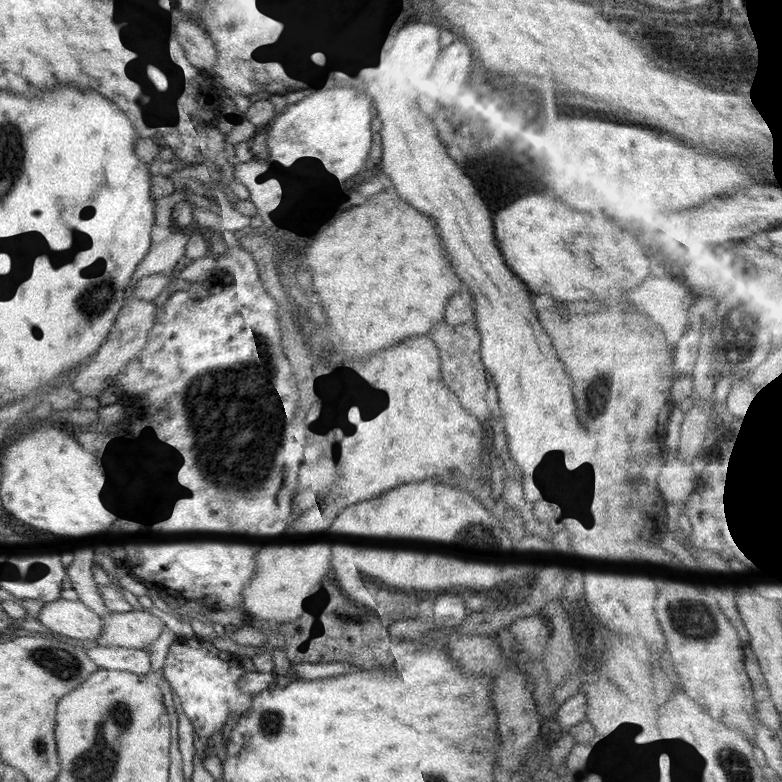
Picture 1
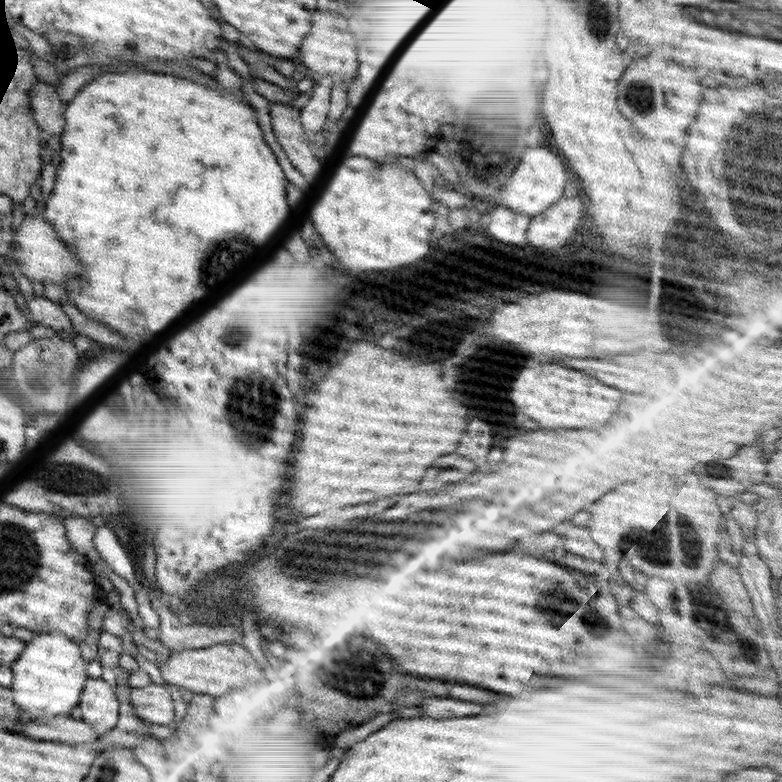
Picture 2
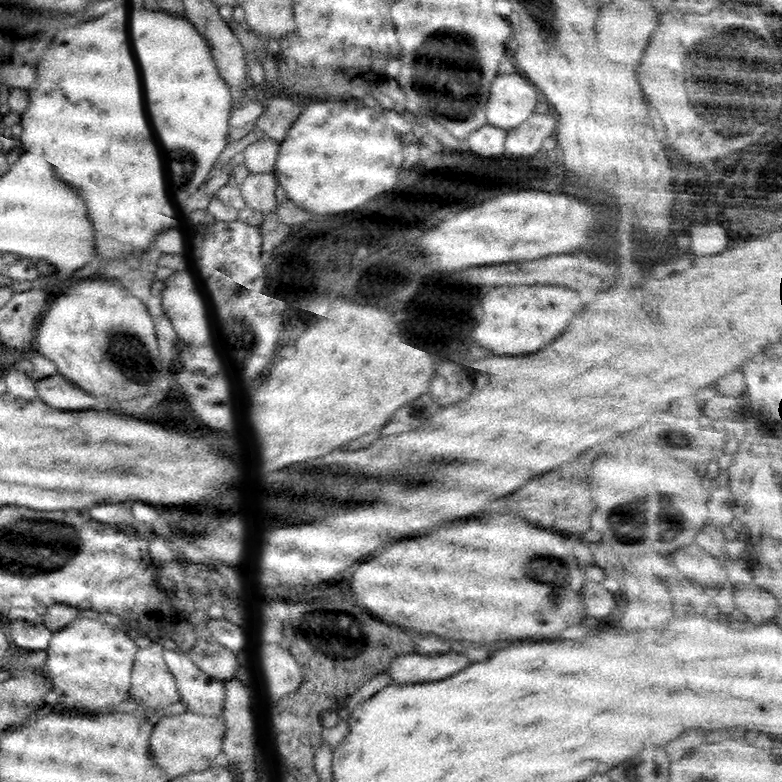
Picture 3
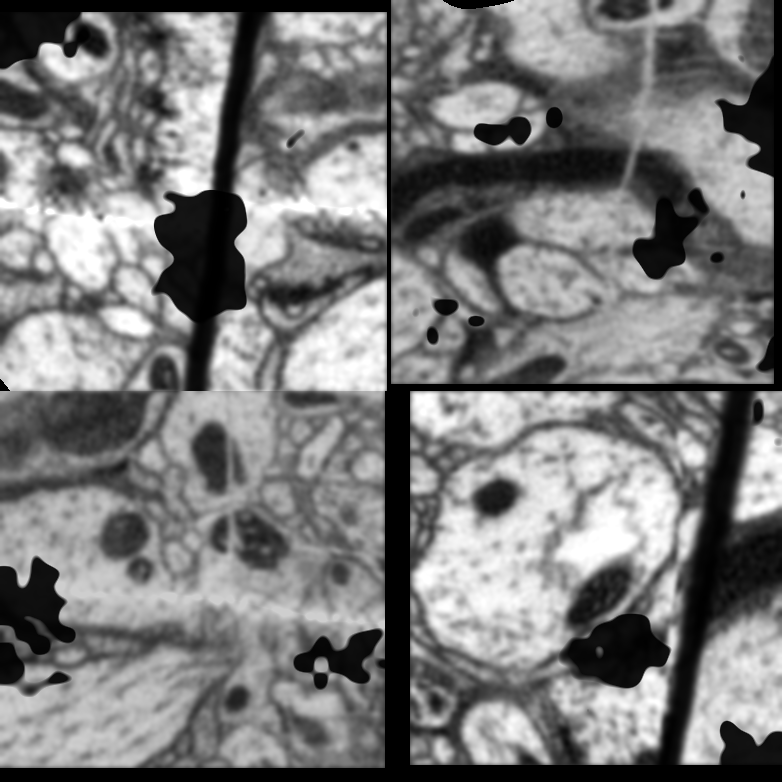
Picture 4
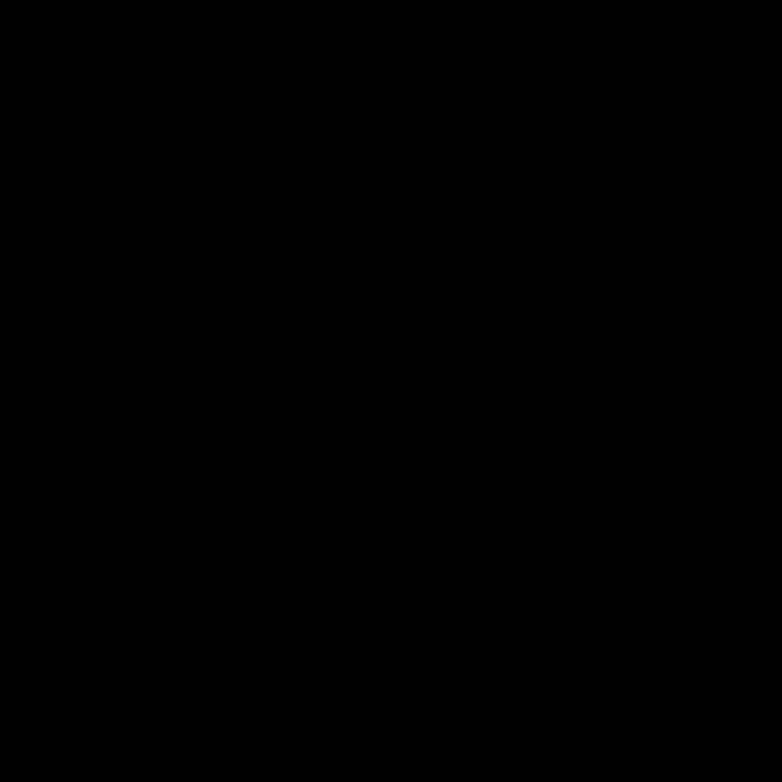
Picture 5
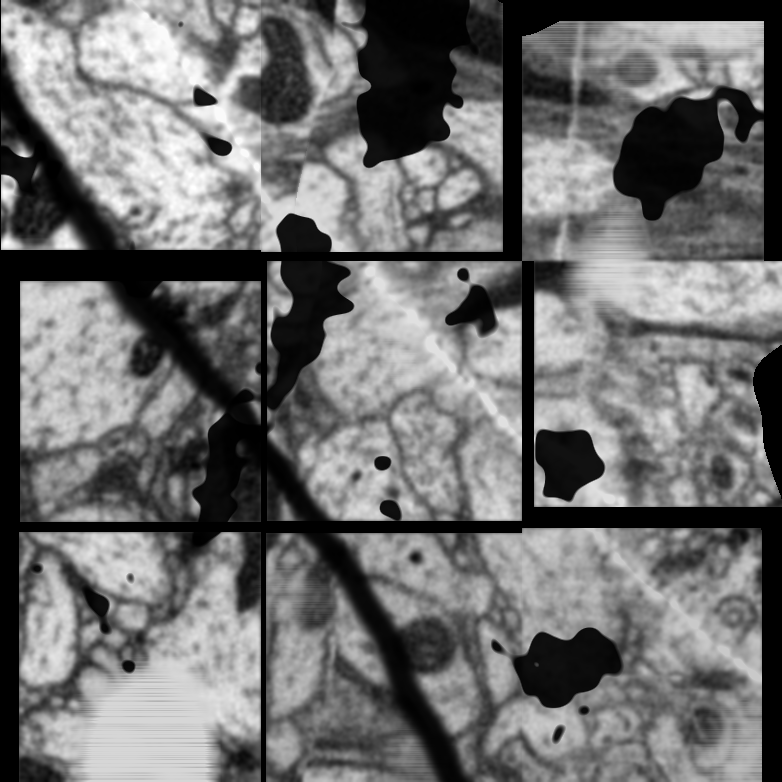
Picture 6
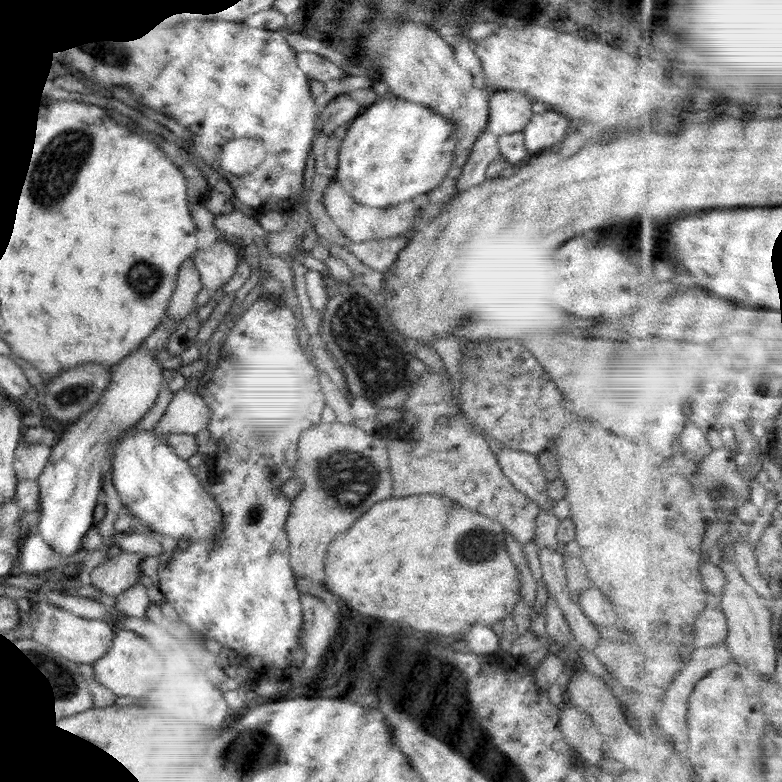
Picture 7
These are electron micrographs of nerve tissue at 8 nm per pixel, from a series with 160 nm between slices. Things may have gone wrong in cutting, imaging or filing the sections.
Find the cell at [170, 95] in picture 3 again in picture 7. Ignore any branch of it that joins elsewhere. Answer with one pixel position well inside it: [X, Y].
[83, 261]

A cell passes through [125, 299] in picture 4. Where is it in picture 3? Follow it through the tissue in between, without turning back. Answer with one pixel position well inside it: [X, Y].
[152, 685]

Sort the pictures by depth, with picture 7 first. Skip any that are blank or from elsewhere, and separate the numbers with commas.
7, 6, 1, 4, 2, 3

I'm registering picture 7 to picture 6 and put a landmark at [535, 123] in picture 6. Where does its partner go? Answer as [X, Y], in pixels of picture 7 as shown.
[610, 43]

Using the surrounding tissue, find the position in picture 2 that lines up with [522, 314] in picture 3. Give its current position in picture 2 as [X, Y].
[549, 395]

